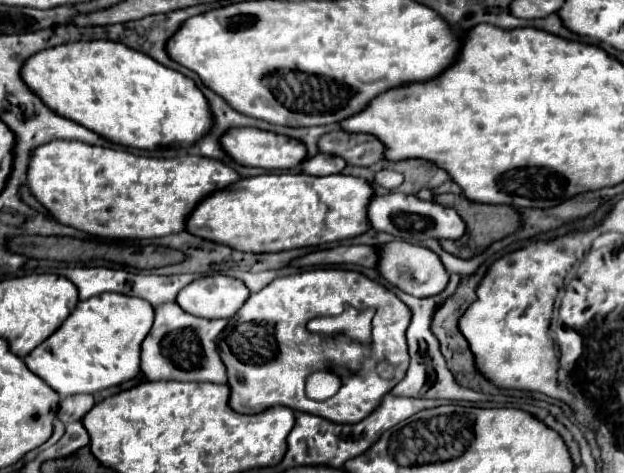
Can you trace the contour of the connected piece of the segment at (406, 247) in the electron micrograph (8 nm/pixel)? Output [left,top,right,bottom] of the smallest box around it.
[377,240,449,298]

